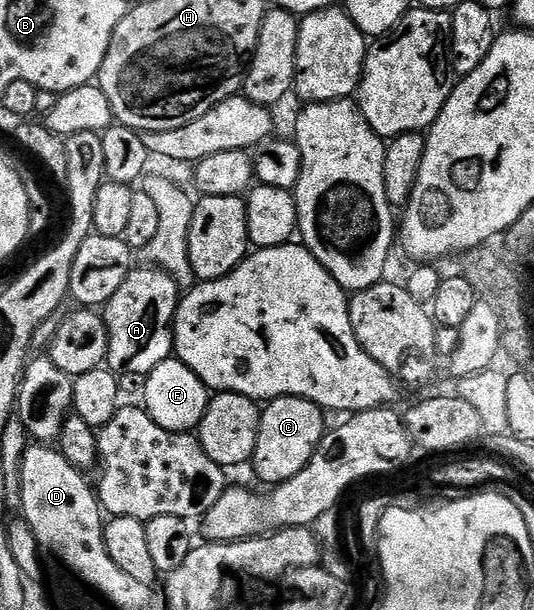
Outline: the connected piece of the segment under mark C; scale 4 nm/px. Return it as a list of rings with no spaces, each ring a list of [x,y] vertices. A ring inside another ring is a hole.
[[[282,396],[270,401],[260,411],[255,452],[249,461],[250,467],[255,467],[256,478],[266,486],[274,486],[301,474],[301,470],[309,466],[325,435],[323,416],[324,409],[305,398]]]

